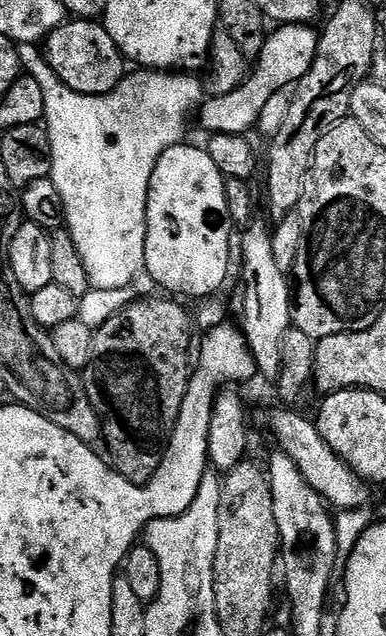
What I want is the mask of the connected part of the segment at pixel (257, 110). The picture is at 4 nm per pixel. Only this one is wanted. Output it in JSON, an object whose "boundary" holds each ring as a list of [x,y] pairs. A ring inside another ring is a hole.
{"boundary":[[[310,24],[297,26],[279,25],[271,29],[266,36],[266,42],[262,45],[260,56],[253,63],[248,76],[239,87],[228,95],[218,94],[211,97],[212,100],[203,101],[200,107],[202,114],[202,126],[207,135],[211,134],[241,134],[249,135],[258,125],[260,116],[273,94],[281,94],[297,87],[298,81],[312,68],[316,60],[316,48],[318,47],[317,29]]]}

